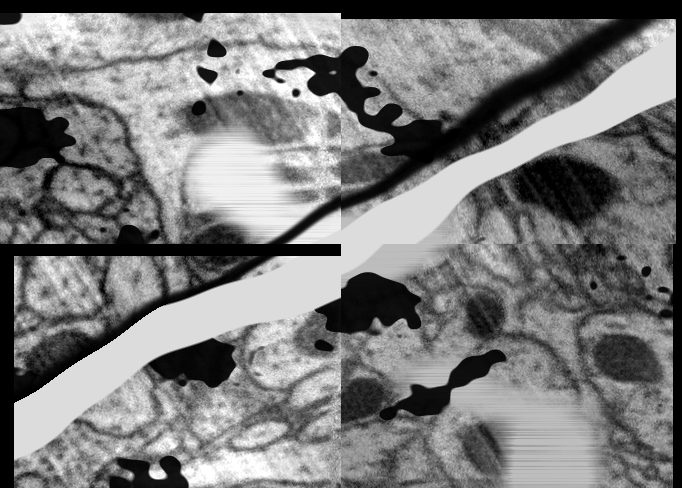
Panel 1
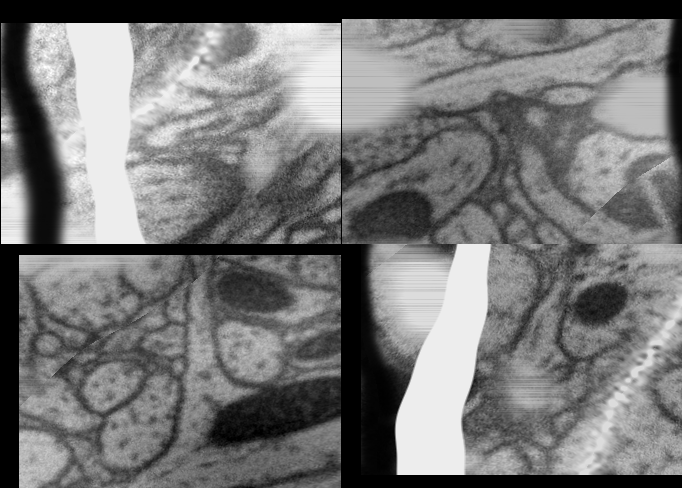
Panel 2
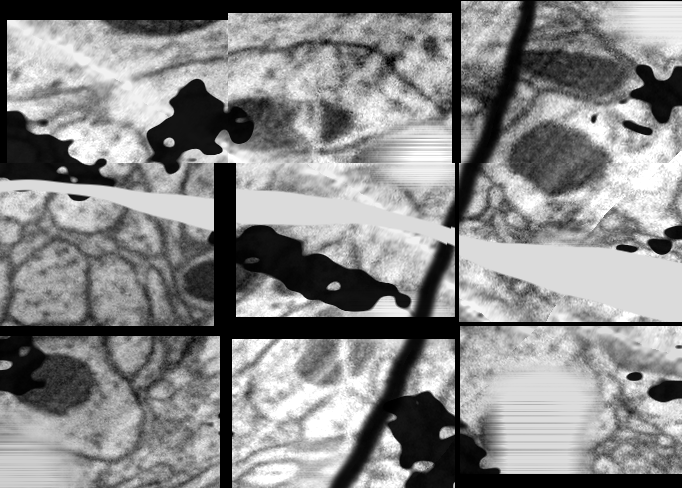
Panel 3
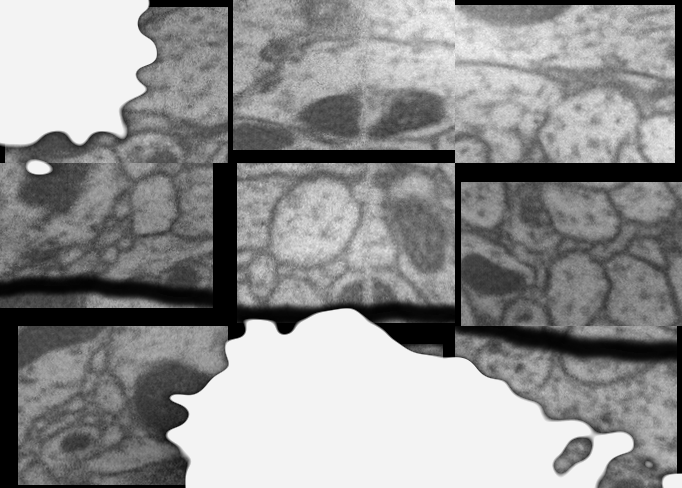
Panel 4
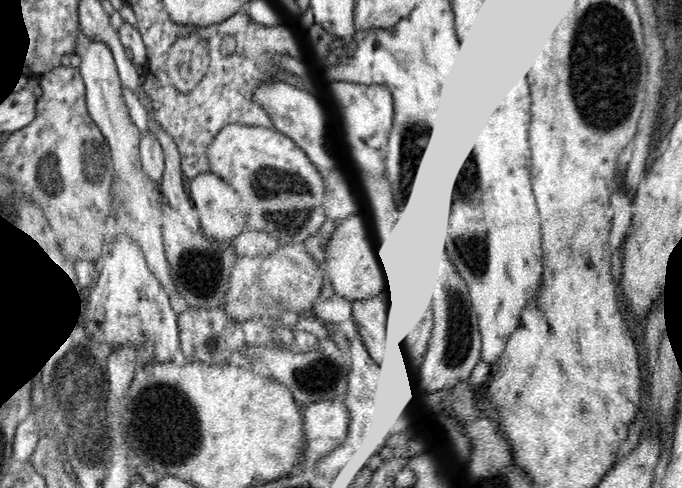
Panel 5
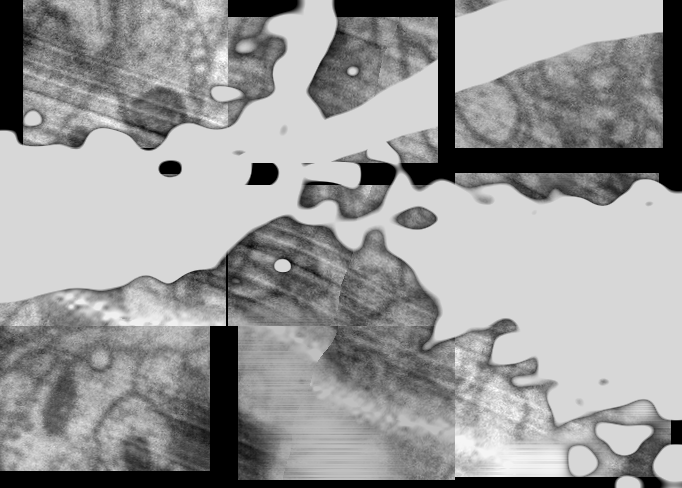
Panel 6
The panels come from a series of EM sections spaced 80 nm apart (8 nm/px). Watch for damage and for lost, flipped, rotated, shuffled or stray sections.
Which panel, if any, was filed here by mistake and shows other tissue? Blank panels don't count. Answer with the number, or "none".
6

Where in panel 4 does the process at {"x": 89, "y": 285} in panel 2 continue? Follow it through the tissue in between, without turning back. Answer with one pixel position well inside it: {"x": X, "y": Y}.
{"x": 639, "y": 297}

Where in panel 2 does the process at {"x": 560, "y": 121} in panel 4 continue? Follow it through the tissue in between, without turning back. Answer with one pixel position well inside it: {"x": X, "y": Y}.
{"x": 132, "y": 436}

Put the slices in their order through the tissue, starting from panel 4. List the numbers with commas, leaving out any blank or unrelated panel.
4, 5, 3, 1, 2

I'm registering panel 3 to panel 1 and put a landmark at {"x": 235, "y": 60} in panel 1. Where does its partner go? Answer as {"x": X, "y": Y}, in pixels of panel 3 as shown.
{"x": 234, "y": 67}

